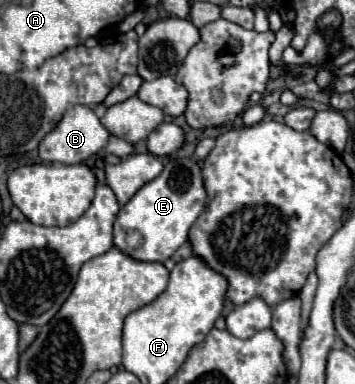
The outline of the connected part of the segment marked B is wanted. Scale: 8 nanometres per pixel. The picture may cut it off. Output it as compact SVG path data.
M74 105L72 109L68 109L68 113L64 113L62 121L56 125L56 129L52 133L48 133L48 137L44 137L44 141L40 141L38 153L42 161L48 163L84 163L88 159L92 159L94 155L98 155L100 151L104 151L106 143L108 143L110 133L106 131L106 127L100 123L98 115L86 107L86 105Z

